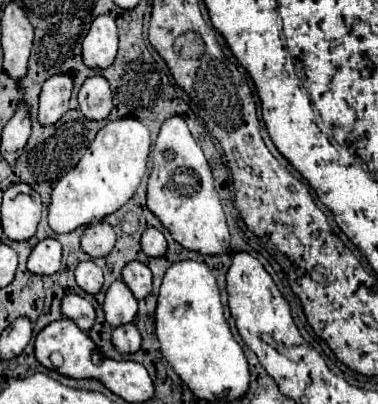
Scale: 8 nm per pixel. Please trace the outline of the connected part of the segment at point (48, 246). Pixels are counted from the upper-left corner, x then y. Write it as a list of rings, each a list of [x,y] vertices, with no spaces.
[[[43,238],[31,252],[27,260],[27,270],[31,274],[47,276],[55,274],[61,264],[61,244],[53,238]]]

